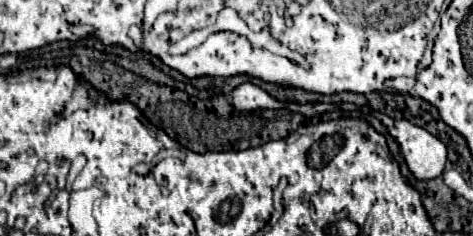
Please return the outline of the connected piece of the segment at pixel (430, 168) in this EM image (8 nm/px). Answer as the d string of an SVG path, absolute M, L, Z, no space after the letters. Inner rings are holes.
M381 112L374 116L387 126L391 136L397 138L409 170L419 180L437 178L443 174L447 162L447 146L439 138L429 134L425 128L411 124L409 120L393 119Z

